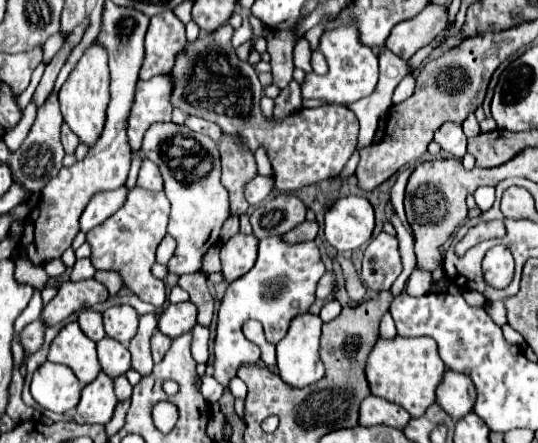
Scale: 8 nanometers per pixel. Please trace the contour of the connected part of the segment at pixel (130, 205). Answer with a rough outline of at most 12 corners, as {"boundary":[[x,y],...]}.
{"boundary":[[134,187],[122,209],[86,233],[92,265],[118,271],[142,301],[162,307],[150,269],[170,203]]}

